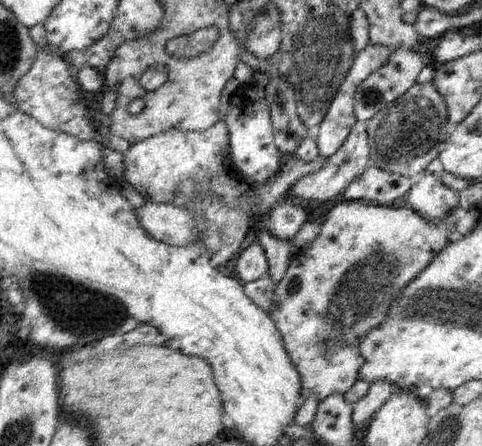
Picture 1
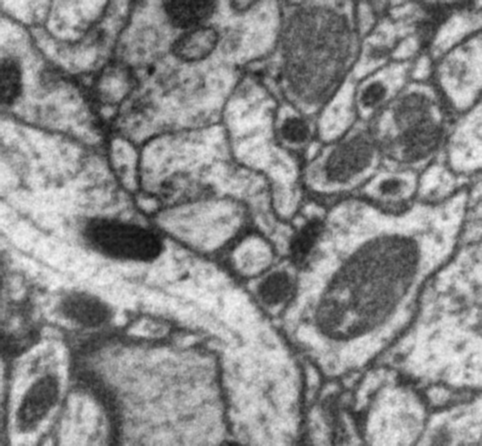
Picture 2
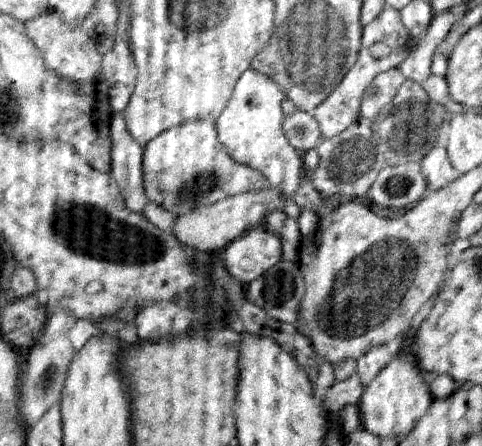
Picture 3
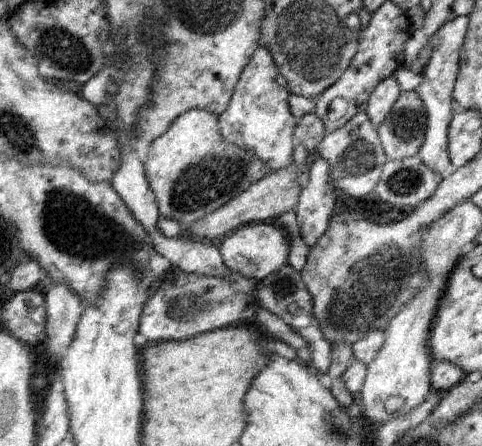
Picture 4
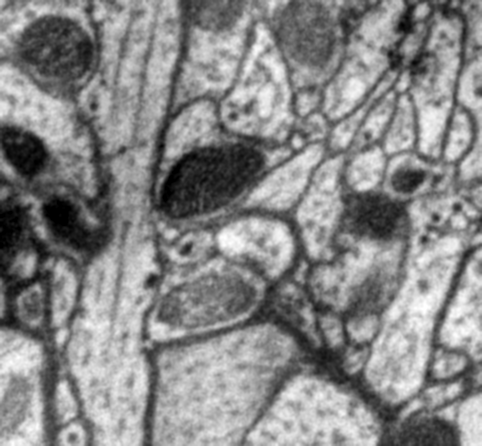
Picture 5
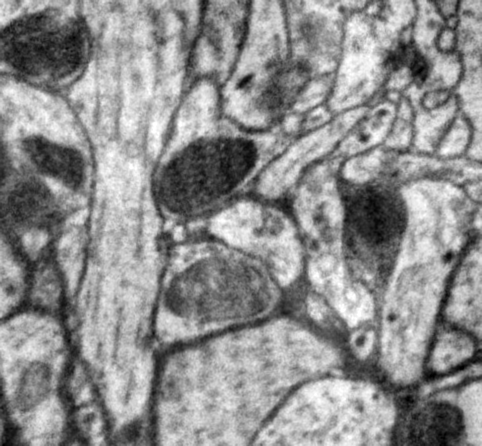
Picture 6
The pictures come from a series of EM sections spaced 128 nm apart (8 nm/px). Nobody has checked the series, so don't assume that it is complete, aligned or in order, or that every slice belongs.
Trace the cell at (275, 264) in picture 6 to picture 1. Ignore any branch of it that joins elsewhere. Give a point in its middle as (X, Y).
(252, 265)

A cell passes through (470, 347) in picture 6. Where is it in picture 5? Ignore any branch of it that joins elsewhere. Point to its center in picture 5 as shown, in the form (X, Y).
(446, 366)

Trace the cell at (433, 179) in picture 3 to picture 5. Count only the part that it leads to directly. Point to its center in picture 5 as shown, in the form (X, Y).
(436, 75)

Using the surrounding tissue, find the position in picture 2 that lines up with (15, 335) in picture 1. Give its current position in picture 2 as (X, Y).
(14, 330)

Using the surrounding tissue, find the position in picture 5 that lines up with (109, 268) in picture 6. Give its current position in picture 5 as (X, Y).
(103, 278)

